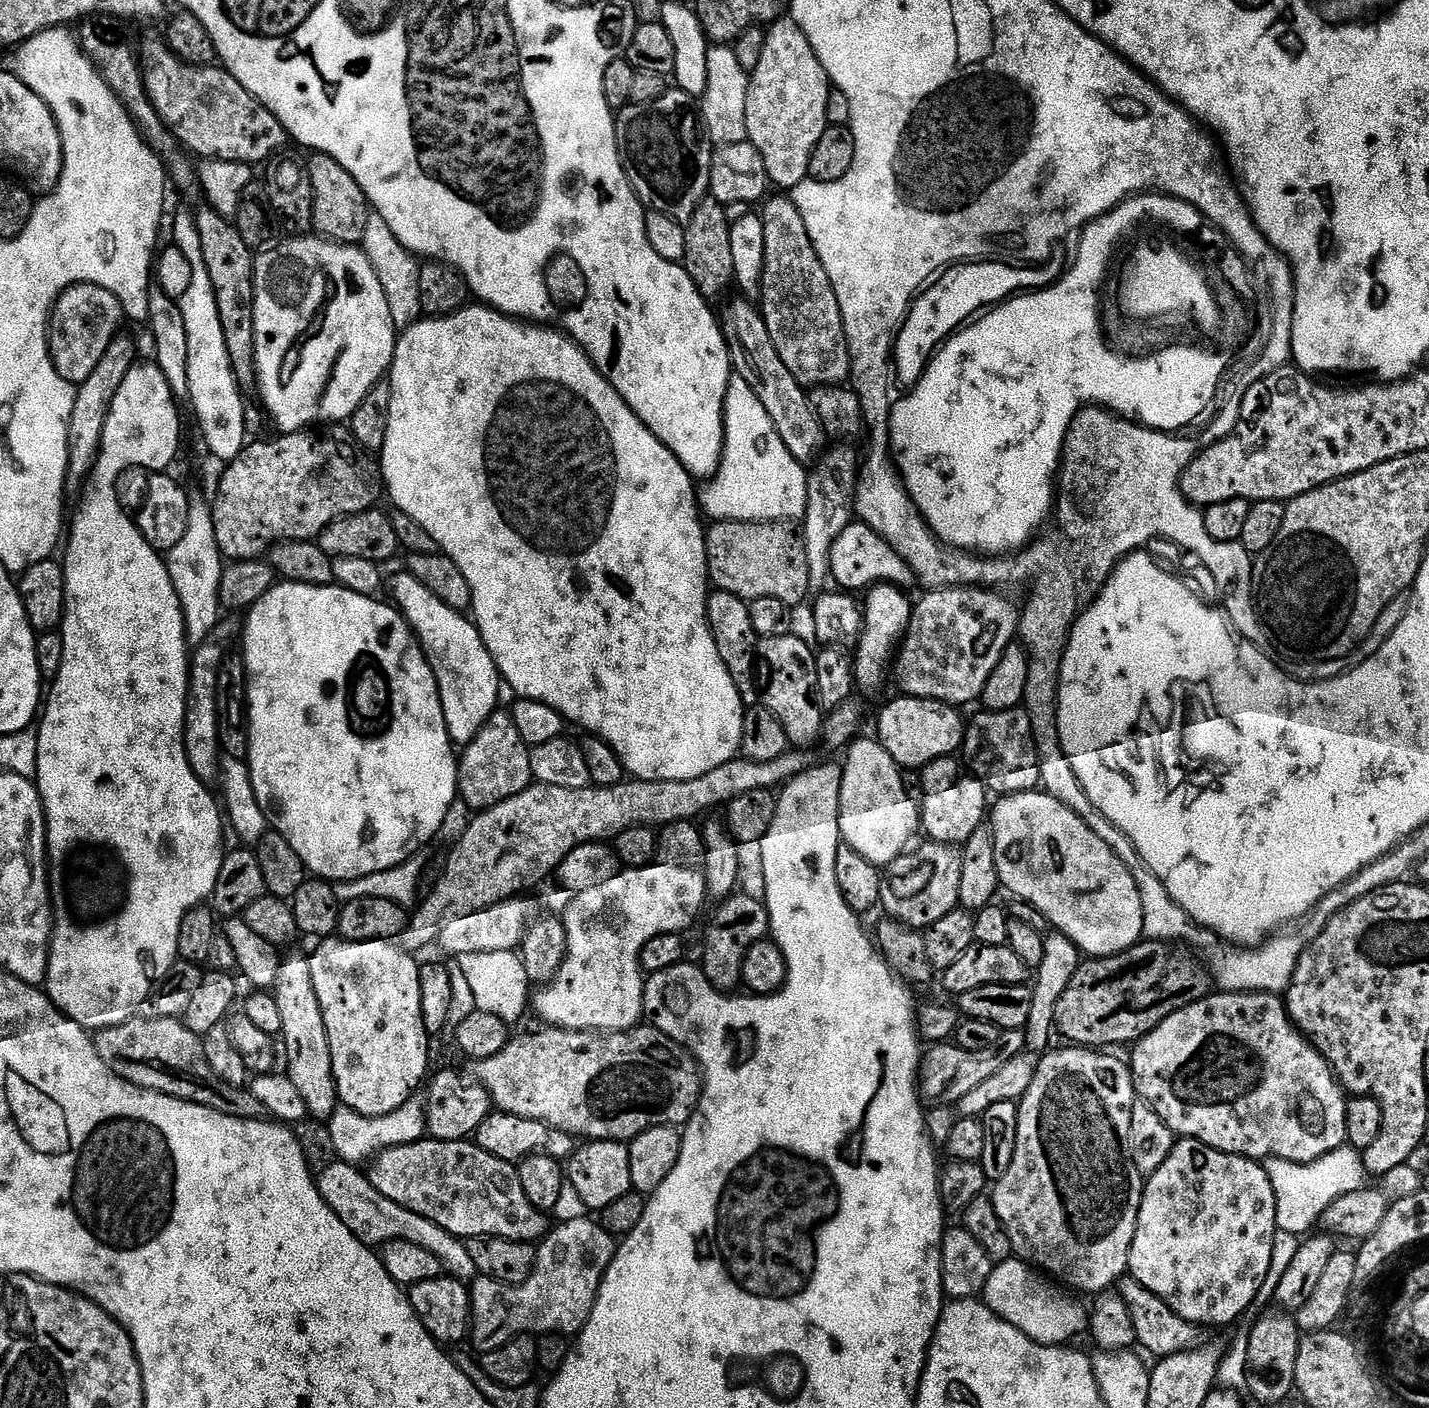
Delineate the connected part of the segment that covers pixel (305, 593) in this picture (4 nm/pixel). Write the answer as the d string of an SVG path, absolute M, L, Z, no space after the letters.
M280 582L273 586L253 608L248 609L246 619L242 624L242 641L244 640L242 659L246 669L246 711L248 713L248 759L246 763L252 775L252 785L254 786L254 794L258 798L258 806L264 811L264 819L270 825L271 831L278 833L292 847L294 854L298 854L298 858L304 863L305 869L313 877L323 878L329 882L347 882L349 880L357 880L363 876L369 876L370 874L378 874L379 872L391 873L399 864L404 864L407 860L413 859L417 855L416 851L423 844L430 843L439 834L440 827L443 826L444 819L448 816L448 807L454 802L457 803L458 800L456 790L458 756L454 751L454 745L446 726L446 714L442 710L442 698L440 697L434 670L428 664L428 659L424 656L423 650L420 649L412 629L408 627L408 621L404 619L403 615L391 603L388 603L389 605L379 604L378 601L379 599L363 596L362 594L354 594L350 590L339 586L319 588L309 584Z

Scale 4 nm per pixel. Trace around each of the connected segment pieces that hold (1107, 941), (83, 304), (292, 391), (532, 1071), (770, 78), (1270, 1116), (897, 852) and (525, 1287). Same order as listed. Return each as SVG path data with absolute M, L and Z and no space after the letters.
M1043 790L1019 792L1013 796L1000 796L997 801L997 804L995 801L990 808L990 831L994 844L994 862L998 866L1001 885L1005 889L1009 888L1012 891L1011 895L1015 899L1030 902L1030 906L1037 908L1055 931L1070 937L1076 943L1081 953L1087 954L1089 957L1116 956L1127 948L1133 948L1141 937L1144 936L1144 919L1142 918L1140 891L1134 882L1132 871L1110 850L1110 846L1106 846L1106 842L1102 842L1102 838L1098 838L1098 834L1094 834L1094 830L1090 830L1090 826L1086 826L1086 822L1082 822L1082 818L1078 818L1078 814L1074 814L1074 810L1062 806L1062 802L1058 802L1058 798L1048 795Z
M74 284L65 290L52 307L48 322L48 352L60 377L77 386L86 382L98 362L102 362L102 354L106 354L112 339L121 331L120 320L124 319L124 307L110 290L102 290L102 286Z
M288 238L285 244L277 243L275 246L261 251L254 260L252 281L256 289L252 305L254 306L256 378L260 396L264 399L263 407L271 419L272 416L276 419L276 424L280 427L279 431L284 434L308 430L311 429L308 428L311 424L328 424L331 420L351 421L354 410L358 410L362 398L366 398L369 390L375 384L381 383L385 379L386 373L391 369L398 339L394 318L390 318L390 305L386 303L386 294L382 294L382 282L378 282L378 274L374 274L374 266L370 266L364 251L356 246L337 244L323 238L308 239L312 238Z
M551 1026L543 1029L545 1032L532 1032L529 1036L513 1035L508 1044L494 1054L494 1058L486 1058L479 1061L480 1076L479 1083L484 1085L489 1096L492 1097L492 1103L501 1112L509 1112L522 1118L530 1118L548 1125L553 1130L567 1132L573 1138L587 1138L588 1140L619 1140L621 1142L630 1142L638 1134L642 1134L651 1128L658 1126L687 1125L692 1118L692 1113L696 1111L696 1106L700 1102L700 1093L702 1091L702 1073L700 1065L692 1053L687 1052L678 1042L674 1042L666 1034L651 1026L637 1026L628 1029L626 1032L610 1032L601 1034L599 1032L570 1032L566 1028L554 1028Z
M777 19L776 23L767 29L762 58L750 74L746 98L747 143L756 147L758 154L762 156L769 181L775 187L776 184L780 187L777 189L791 190L798 187L803 180L809 179L810 154L814 154L818 138L822 138L822 134L830 127L826 118L826 98L829 91L828 75L822 62L818 62L818 54L814 54L814 46L810 46L810 38L802 34L795 20Z
M1217 991L1217 996L1205 994L1200 1000L1180 1008L1170 1018L1166 1018L1152 1032L1147 1032L1137 1040L1131 1049L1132 1081L1136 1083L1137 1097L1148 1104L1166 1126L1170 1126L1173 1134L1180 1138L1201 1140L1206 1146L1217 1148L1219 1152L1229 1152L1235 1156L1246 1156L1257 1162L1273 1160L1289 1160L1299 1164L1309 1164L1346 1144L1346 1106L1348 1100L1342 1091L1327 1060L1311 1047L1288 1019L1286 1004L1279 995L1270 992L1226 992Z
M857 738L846 749L848 757L842 760L844 777L842 778L842 790L840 791L840 838L843 843L849 844L862 858L869 860L877 866L884 864L895 865L909 851L908 843L915 838L916 832L921 831L920 808L908 797L904 789L904 780L900 765L894 762L894 758L883 748L879 739L863 740Z
M595 1219L568 1220L557 1228L555 1225L544 1237L534 1270L524 1284L505 1286L477 1275L470 1284L470 1341L477 1353L489 1352L525 1334L579 1333L594 1310L600 1283L617 1247L614 1237Z

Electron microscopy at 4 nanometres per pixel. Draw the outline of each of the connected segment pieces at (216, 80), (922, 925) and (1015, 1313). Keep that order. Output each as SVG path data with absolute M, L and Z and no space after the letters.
M148 36L140 46L138 44L138 56L142 61L144 90L154 110L189 153L197 152L200 158L229 160L249 166L260 163L263 165L279 153L276 151L286 141L286 133L278 118L266 105L250 95L223 67L185 64L170 51L161 37L159 40L156 36Z
M924 842L924 845L911 854L905 855L899 861L901 872L890 880L892 896L885 895L882 908L892 920L906 928L923 930L931 924L939 924L946 918L946 914L957 911L960 899L958 898L958 881L962 878L961 849L950 844L933 844Z
M1019 1258L1001 1260L993 1267L990 1278L984 1286L982 1300L995 1316L1022 1330L1026 1338L1039 1344L1064 1346L1072 1342L1083 1328L1085 1331L1086 1312L1067 1296L1069 1295L1067 1291L1061 1290L1055 1283L1052 1285L1047 1282L1052 1283Z

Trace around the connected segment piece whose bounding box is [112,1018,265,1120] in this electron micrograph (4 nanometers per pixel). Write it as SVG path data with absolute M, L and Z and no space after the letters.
M133 1018L127 1020L124 1024L114 1026L114 1034L112 1034L112 1050L122 1052L128 1058L160 1058L160 1060L170 1060L172 1056L176 1056L176 1066L200 1076L204 1080L208 1080L208 1084L216 1086L224 1098L232 1100L238 1108L228 1108L232 1110L230 1114L234 1114L234 1118L242 1118L243 1120L258 1120L265 1115L262 1102L258 1102L258 1098L254 1098L254 1094L247 1087L228 1090L228 1084L222 1082L222 1078L218 1078L218 1074L214 1074L214 1070L208 1061L208 1055L204 1052L205 1041L201 1037L196 1036L193 1032L183 1024L179 1019L175 1020L158 1020L155 1018L147 1018L148 1020L140 1020L141 1018Z

